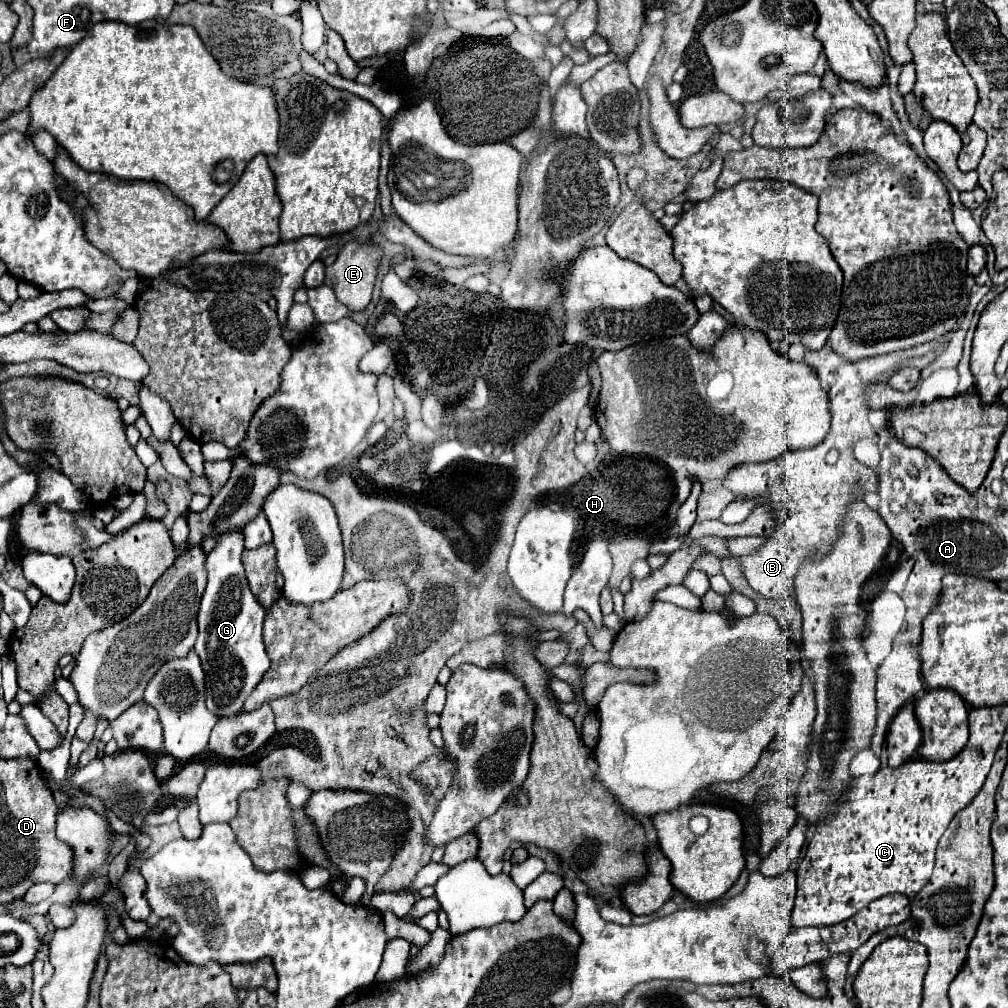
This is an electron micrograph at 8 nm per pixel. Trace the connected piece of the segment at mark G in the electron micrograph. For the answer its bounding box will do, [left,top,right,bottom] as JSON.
[195,529,269,717]

